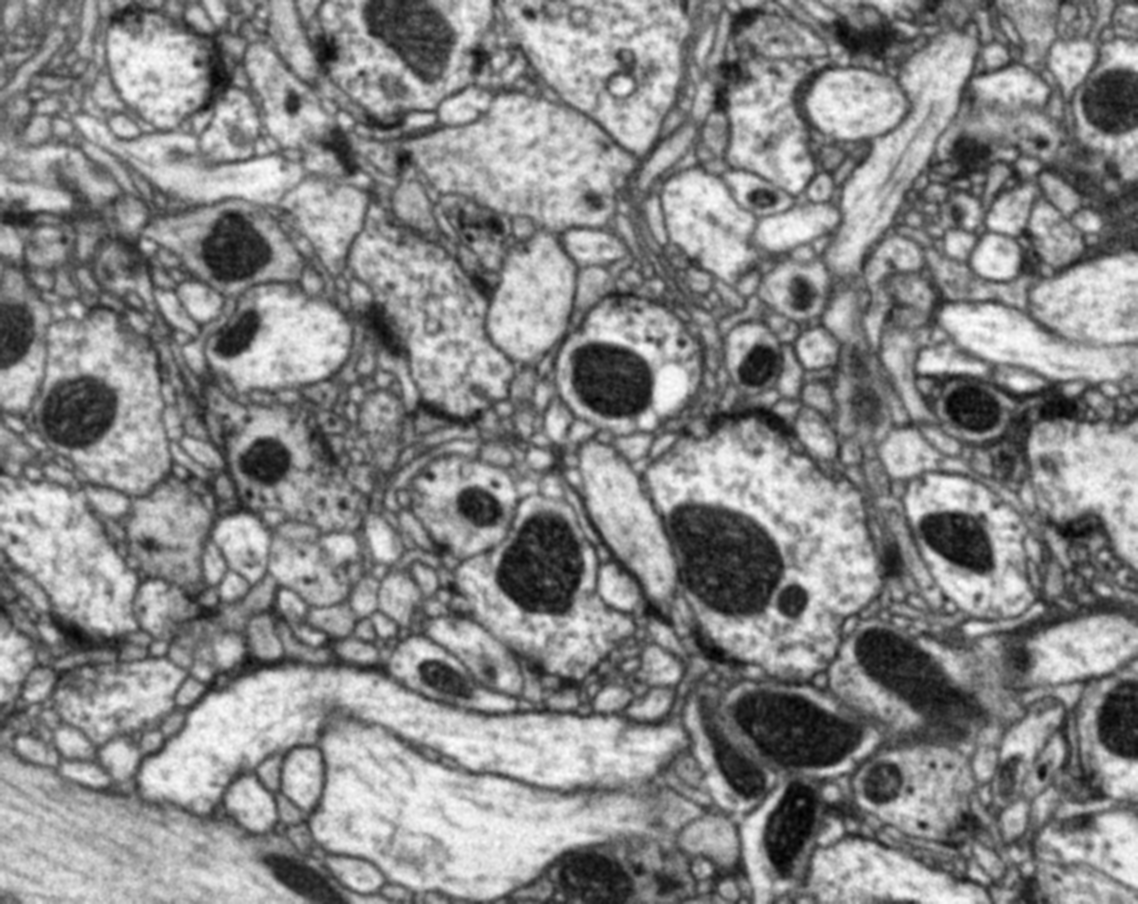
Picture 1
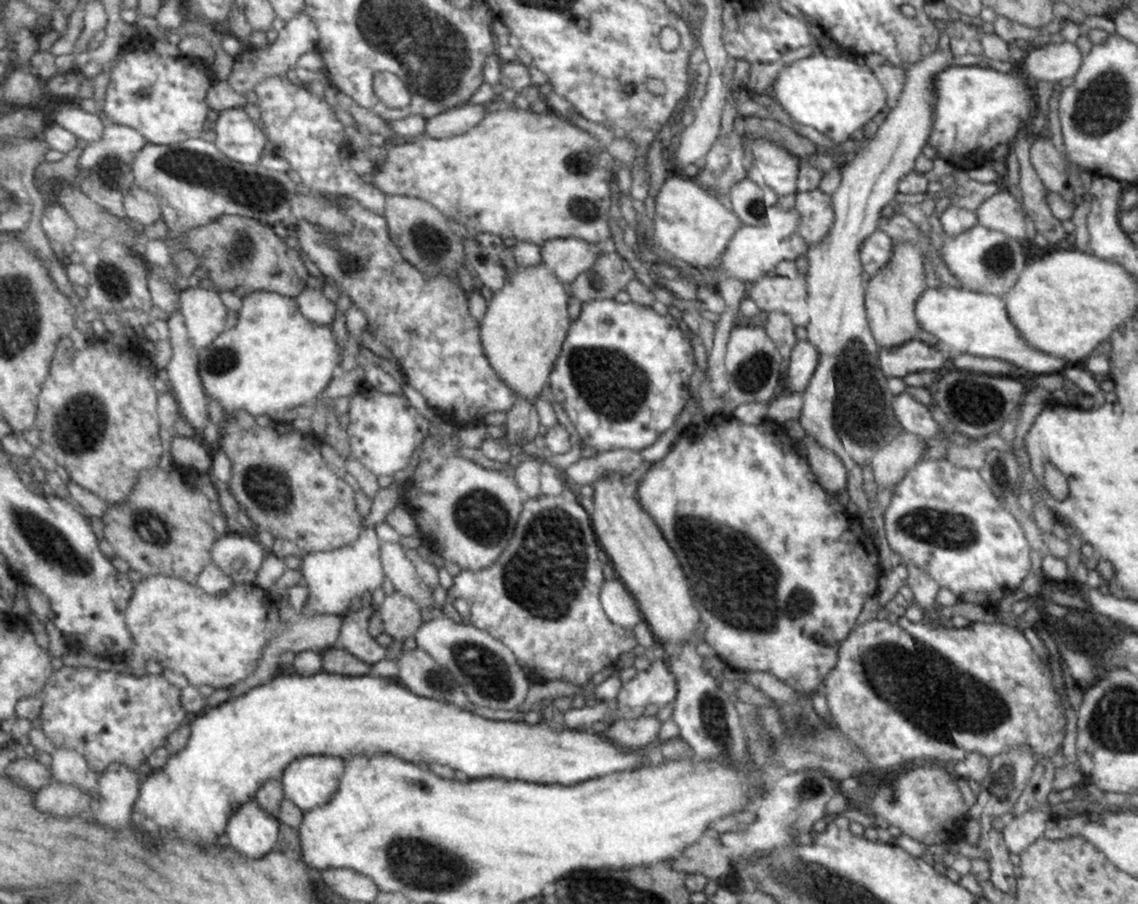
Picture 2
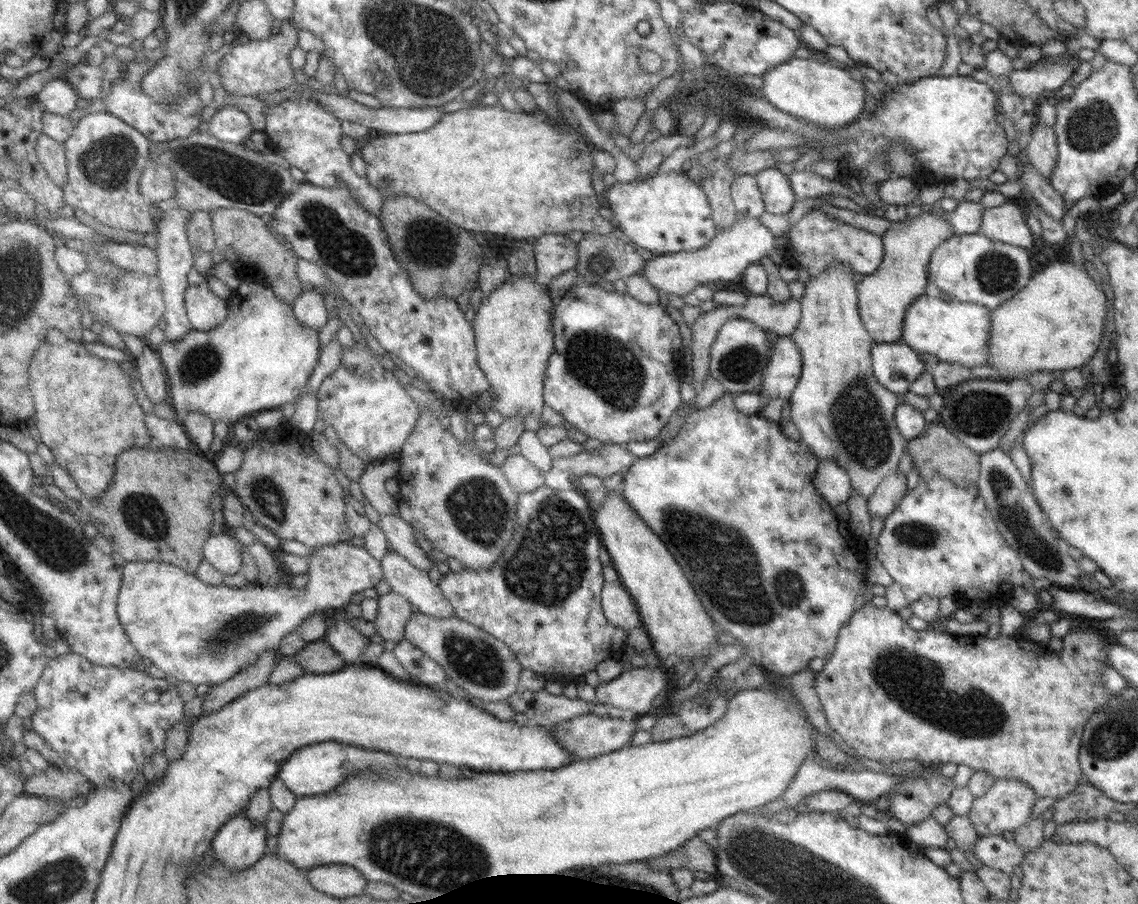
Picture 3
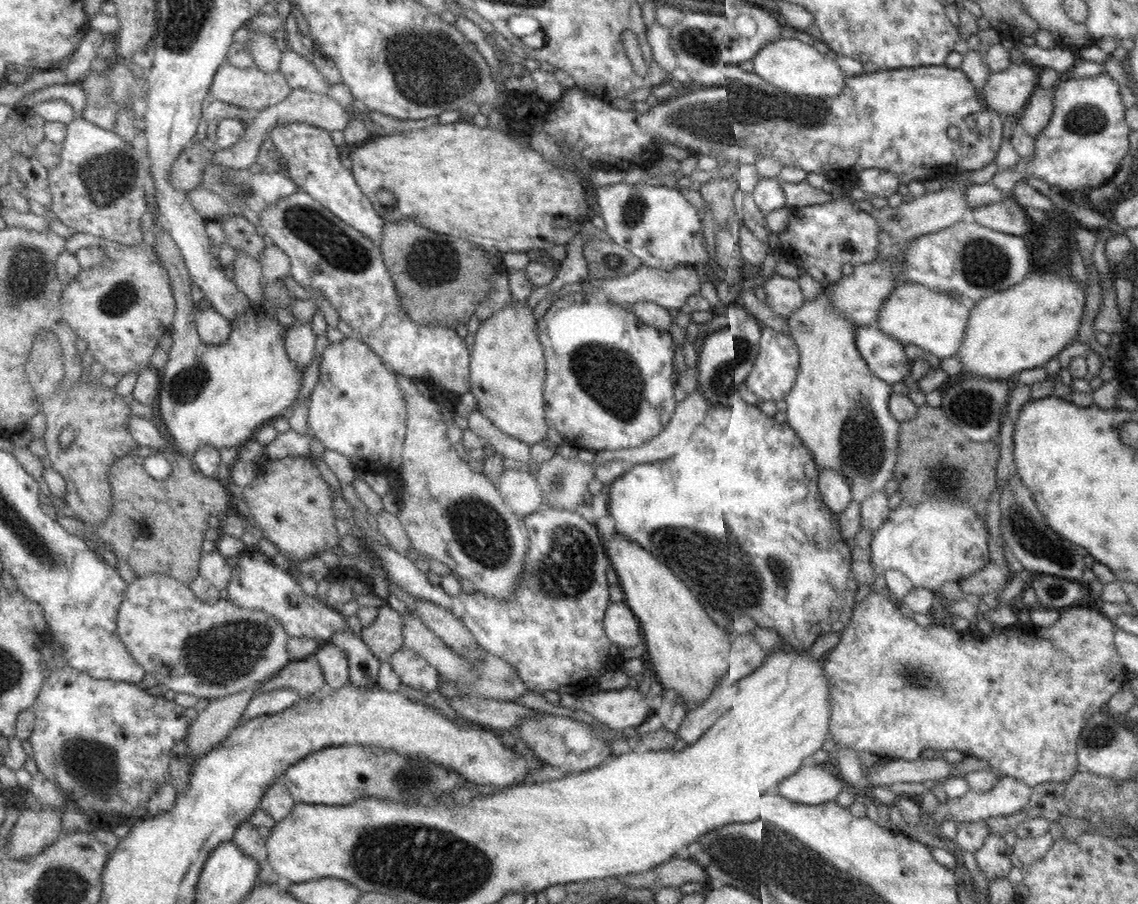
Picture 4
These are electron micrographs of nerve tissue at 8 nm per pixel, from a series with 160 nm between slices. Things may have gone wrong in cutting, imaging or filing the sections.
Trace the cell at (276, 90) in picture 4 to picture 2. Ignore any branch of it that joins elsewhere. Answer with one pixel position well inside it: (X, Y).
(299, 36)

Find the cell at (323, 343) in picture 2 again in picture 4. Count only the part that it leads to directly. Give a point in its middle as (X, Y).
(219, 396)

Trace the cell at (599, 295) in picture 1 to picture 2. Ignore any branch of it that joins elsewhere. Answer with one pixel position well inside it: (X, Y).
(610, 275)

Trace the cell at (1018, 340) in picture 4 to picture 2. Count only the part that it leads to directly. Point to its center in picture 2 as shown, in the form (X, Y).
(1066, 304)

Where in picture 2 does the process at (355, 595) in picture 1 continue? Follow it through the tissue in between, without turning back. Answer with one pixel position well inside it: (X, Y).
(354, 640)

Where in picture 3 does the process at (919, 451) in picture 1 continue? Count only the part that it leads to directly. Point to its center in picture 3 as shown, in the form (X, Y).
(886, 498)

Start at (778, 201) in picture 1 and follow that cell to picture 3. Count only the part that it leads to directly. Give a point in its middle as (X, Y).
(746, 197)

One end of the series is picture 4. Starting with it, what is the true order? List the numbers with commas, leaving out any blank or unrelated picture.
4, 3, 2, 1

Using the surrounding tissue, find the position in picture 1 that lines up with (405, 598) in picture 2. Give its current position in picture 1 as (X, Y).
(402, 589)

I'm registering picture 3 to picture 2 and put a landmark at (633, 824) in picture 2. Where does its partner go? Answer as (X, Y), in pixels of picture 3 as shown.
(630, 815)

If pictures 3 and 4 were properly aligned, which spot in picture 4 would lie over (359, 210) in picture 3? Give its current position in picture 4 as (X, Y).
(360, 221)

